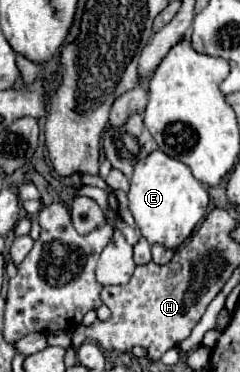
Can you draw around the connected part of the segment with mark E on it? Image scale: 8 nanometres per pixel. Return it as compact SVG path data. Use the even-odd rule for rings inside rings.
M153 151L145 161L135 165L129 189L129 211L135 217L137 229L151 245L159 243L165 249L177 249L205 217L207 203L207 187L193 177L185 163L163 151Z

